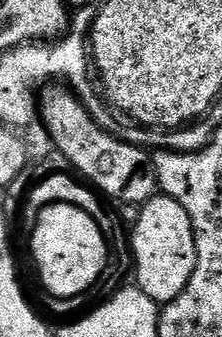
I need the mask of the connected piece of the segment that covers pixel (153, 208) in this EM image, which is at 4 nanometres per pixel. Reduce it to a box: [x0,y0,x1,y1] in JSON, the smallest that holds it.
[129,194,197,306]

